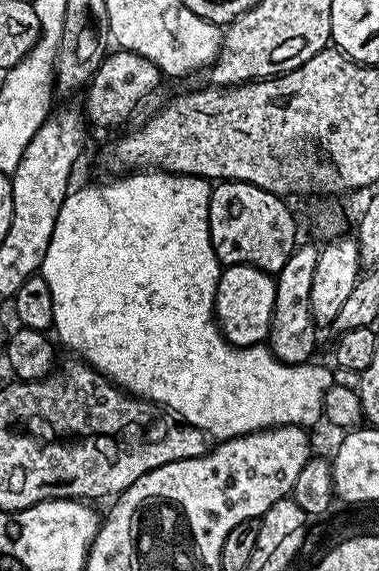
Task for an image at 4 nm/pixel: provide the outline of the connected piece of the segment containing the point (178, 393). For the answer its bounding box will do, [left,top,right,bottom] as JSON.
[40,170,335,441]

